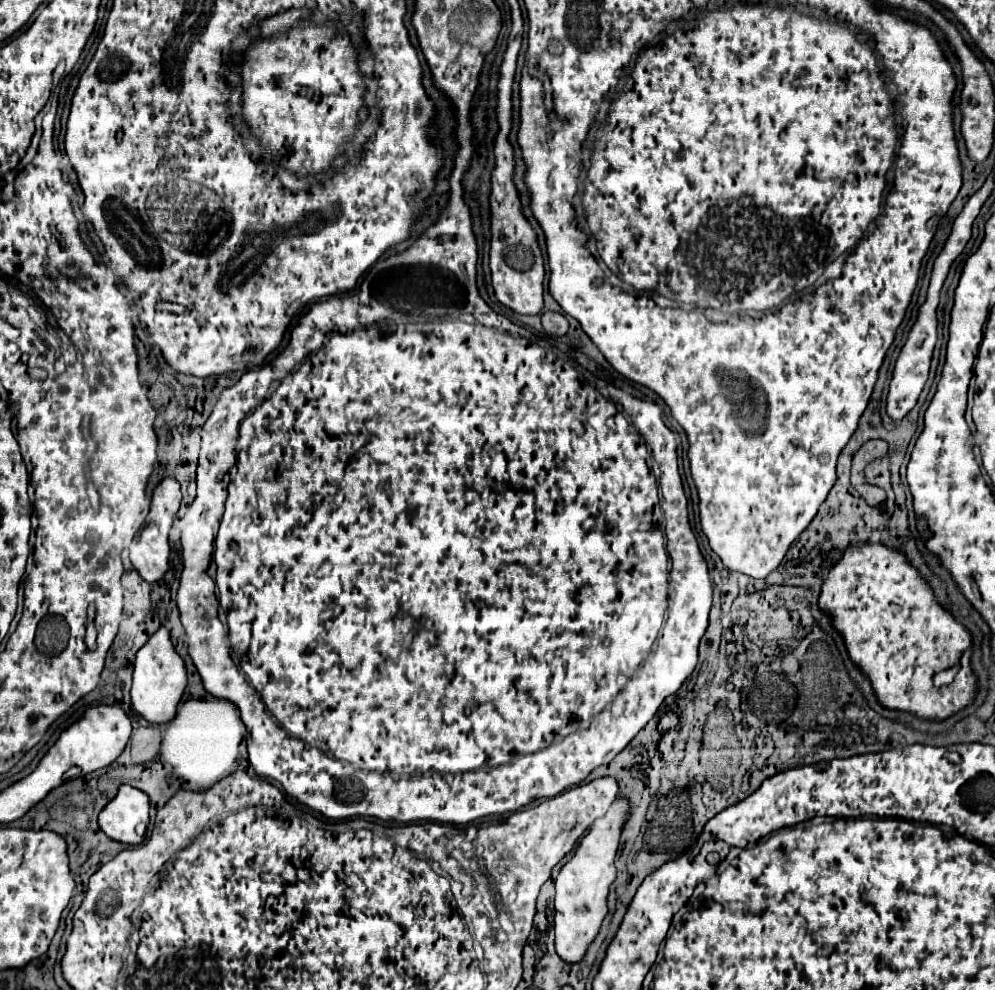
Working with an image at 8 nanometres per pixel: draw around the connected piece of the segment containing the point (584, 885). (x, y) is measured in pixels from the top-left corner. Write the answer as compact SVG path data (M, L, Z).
M616 799L602 819L596 819L590 833L578 843L572 859L560 869L556 879L556 917L554 917L554 947L558 957L568 963L580 963L588 945L600 931L600 923L606 917L606 897L612 881L616 879L614 857L618 849L618 839L622 825L628 819L630 805L626 799Z

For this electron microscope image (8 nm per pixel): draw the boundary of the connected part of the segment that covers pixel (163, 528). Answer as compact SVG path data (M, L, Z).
M166 477L162 479L162 483L154 489L152 495L152 505L150 505L150 513L146 517L146 527L140 531L140 537L134 545L130 545L130 561L134 565L134 569L140 573L140 577L146 583L156 583L164 577L164 573L170 567L170 545L168 545L168 533L172 527L172 519L180 507L182 501L182 493L180 493L180 485L174 477Z

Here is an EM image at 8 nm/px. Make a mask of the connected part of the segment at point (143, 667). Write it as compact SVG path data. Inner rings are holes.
M160 627L150 641L136 653L134 683L132 683L132 705L148 723L168 723L176 715L176 707L186 689L186 667L182 657L176 653L170 635Z

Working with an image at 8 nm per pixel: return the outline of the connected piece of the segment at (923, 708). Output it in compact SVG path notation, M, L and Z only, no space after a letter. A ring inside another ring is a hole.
M868 541L848 547L840 561L836 561L830 569L818 597L818 607L830 617L832 627L844 639L852 663L870 679L872 691L884 709L906 711L918 719L944 721L974 703L978 677L970 665L972 637L968 629L936 601L932 587L922 577L922 573L910 565L906 553L890 549L884 543ZM954 665L960 665L954 683L935 688L934 675Z

